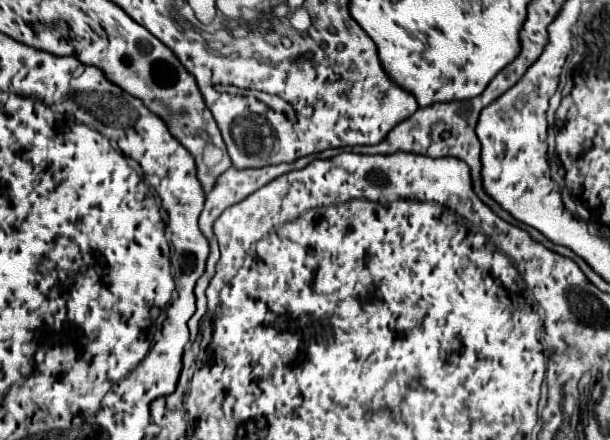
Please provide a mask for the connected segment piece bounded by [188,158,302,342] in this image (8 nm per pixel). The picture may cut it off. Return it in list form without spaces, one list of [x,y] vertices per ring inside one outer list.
[[[302,158],[296,160],[296,162],[290,162],[290,164],[264,166],[264,168],[246,168],[246,170],[238,170],[238,168],[232,166],[232,168],[228,168],[222,176],[218,176],[218,184],[214,184],[214,188],[206,194],[206,206],[204,206],[204,210],[202,210],[202,214],[200,214],[200,230],[202,230],[202,234],[204,234],[204,236],[208,238],[208,242],[210,242],[210,256],[208,256],[208,262],[206,262],[206,272],[200,276],[198,284],[196,284],[196,288],[194,288],[194,294],[196,294],[196,312],[194,312],[194,316],[188,320],[188,328],[190,328],[190,342],[194,342],[194,340],[196,340],[196,334],[199,333],[200,320],[206,313],[206,294],[204,294],[204,290],[206,290],[210,278],[214,276],[214,266],[216,266],[216,262],[218,262],[218,258],[220,258],[218,240],[216,240],[216,236],[214,236],[214,232],[212,232],[212,224],[216,222],[216,218],[218,218],[226,208],[230,208],[230,206],[234,206],[236,202],[244,200],[246,196],[250,196],[252,192],[256,192],[258,188],[262,188],[262,186],[268,184],[270,180],[274,180],[274,178],[286,174],[286,172],[298,170],[298,168],[302,168]]]

